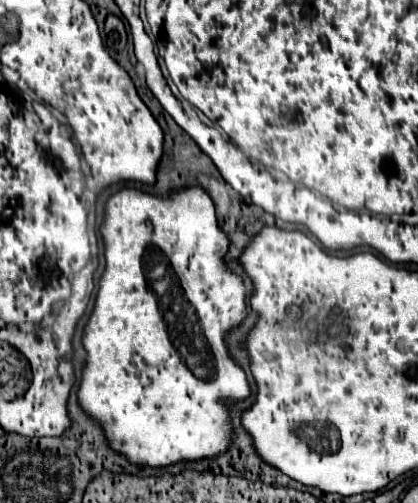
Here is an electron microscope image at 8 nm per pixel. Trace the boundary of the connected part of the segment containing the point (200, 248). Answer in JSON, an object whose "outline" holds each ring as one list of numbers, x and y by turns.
{"outline":[[123,187,117,195,113,195,107,201,107,215,105,215,105,223,101,227,101,233,103,233,103,241,105,241,107,269,101,277,101,289,99,289,99,295,95,301,95,309,85,327,85,337,83,337,83,345,89,355,87,355,87,365,83,369,83,381,77,391,77,399,79,399,81,407,95,421,101,421,111,447,115,447,115,451,119,451,119,453,125,453,127,459,131,459,133,463,139,463,139,465,165,467,169,463,197,461,201,457,215,457,215,455,227,451,227,445,231,441,231,425,229,425,227,405,249,397,249,383,245,379,245,371,239,369,235,365,235,361,231,359,231,355,227,353,223,339,225,339,227,331,233,325,237,325,245,315,245,287,243,287,243,279,239,275,231,273,229,269,225,269,225,265,223,265,223,255,227,253,229,241,219,231,211,197,199,187,179,191,171,197,159,197,159,195]]}

